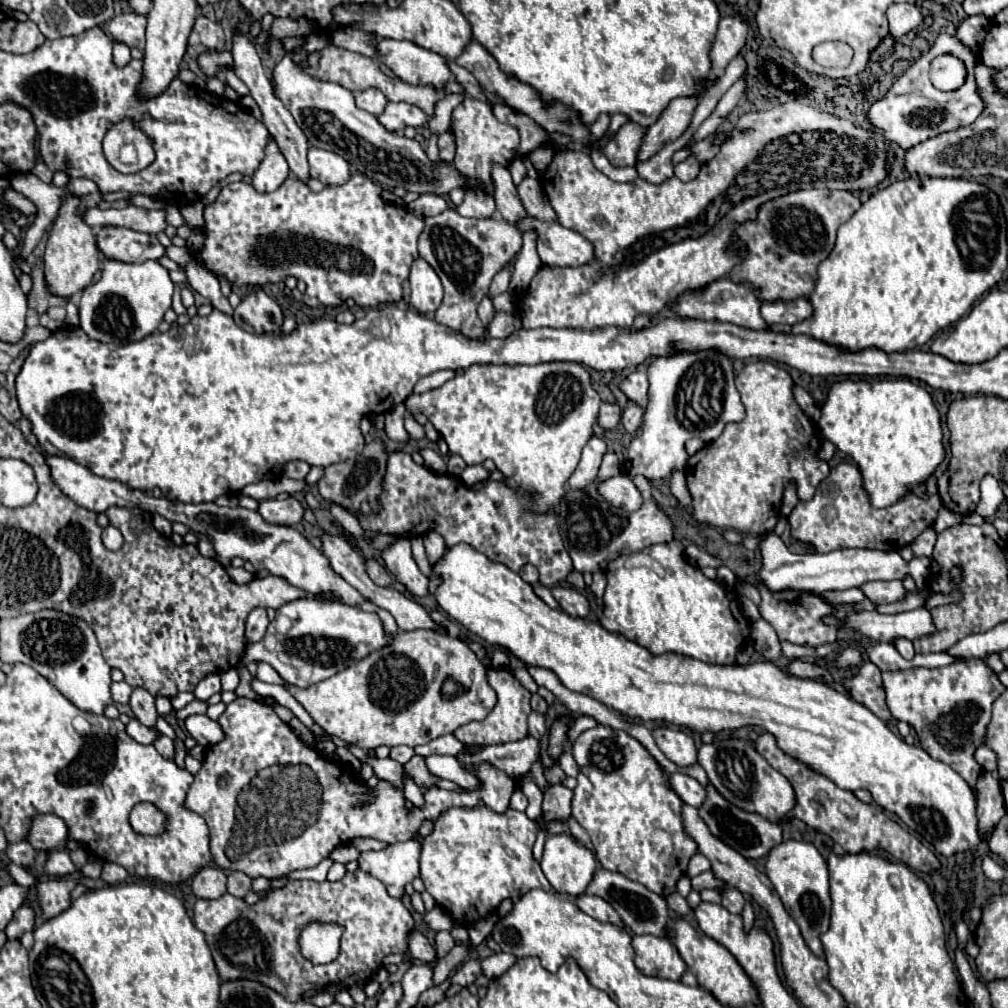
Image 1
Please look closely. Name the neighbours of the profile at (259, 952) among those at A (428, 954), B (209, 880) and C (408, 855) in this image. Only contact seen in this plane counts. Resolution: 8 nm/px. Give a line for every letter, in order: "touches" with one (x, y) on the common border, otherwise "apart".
A: touches (406, 940)
B: touches (212, 899)
C: touches (380, 881)

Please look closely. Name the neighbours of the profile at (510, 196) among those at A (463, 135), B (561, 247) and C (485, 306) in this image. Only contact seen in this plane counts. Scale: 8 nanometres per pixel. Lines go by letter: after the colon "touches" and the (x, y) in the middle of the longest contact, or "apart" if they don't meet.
A: touches (492, 171)
B: touches (521, 219)
C: apart

